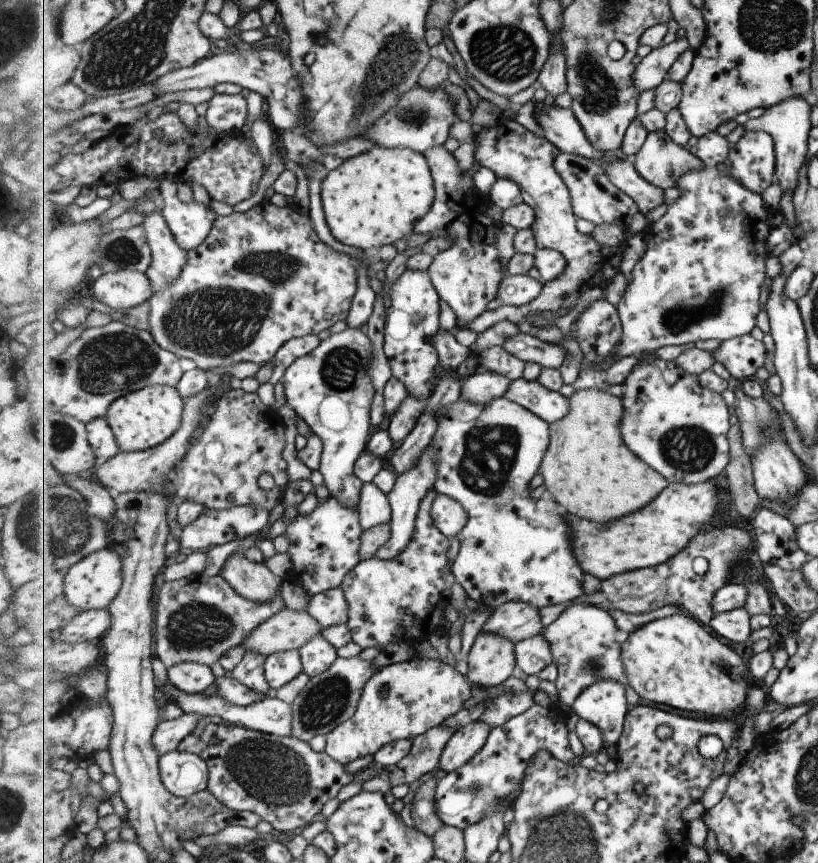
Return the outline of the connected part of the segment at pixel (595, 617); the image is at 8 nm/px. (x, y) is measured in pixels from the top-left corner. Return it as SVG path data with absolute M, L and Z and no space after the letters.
M585 603L575 604L569 607L551 626L545 624L542 632L549 641L553 653L553 664L557 670L554 686L557 699L561 704L571 708L576 698L590 686L599 681L619 681L628 684L628 672L622 657L622 644L615 636L615 620L609 611L599 608L597 605L587 605Z

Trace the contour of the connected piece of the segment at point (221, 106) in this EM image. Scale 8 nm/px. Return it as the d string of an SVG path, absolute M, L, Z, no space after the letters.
M215 95L207 103L206 120L220 133L237 133L247 124L247 100L239 95Z

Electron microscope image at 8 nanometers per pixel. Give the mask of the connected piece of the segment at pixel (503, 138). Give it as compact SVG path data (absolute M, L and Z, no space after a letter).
M515 119L502 120L495 127L477 130L479 146L474 156L477 164L492 168L501 179L511 179L520 184L524 192L524 202L535 209L536 219L532 229L539 249L555 249L565 256L567 264L564 271L548 283L544 283L542 293L529 304L516 307L503 305L495 310L486 310L469 325L459 323L458 328L467 328L477 334L503 321L521 324L531 314L539 312L559 312L565 304L565 298L573 292L581 292L594 286L606 288L613 278L621 272L624 244L621 246L603 246L593 235L582 233L578 228L578 216L572 205L572 194L565 184L564 178L557 172L555 162L560 155L560 148L549 139L537 137L521 126Z

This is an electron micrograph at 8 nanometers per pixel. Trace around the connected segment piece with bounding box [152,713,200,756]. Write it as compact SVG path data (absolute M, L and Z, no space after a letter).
M183 713L177 719L161 721L152 738L160 756L177 751L179 743L193 732L199 719L199 715Z

